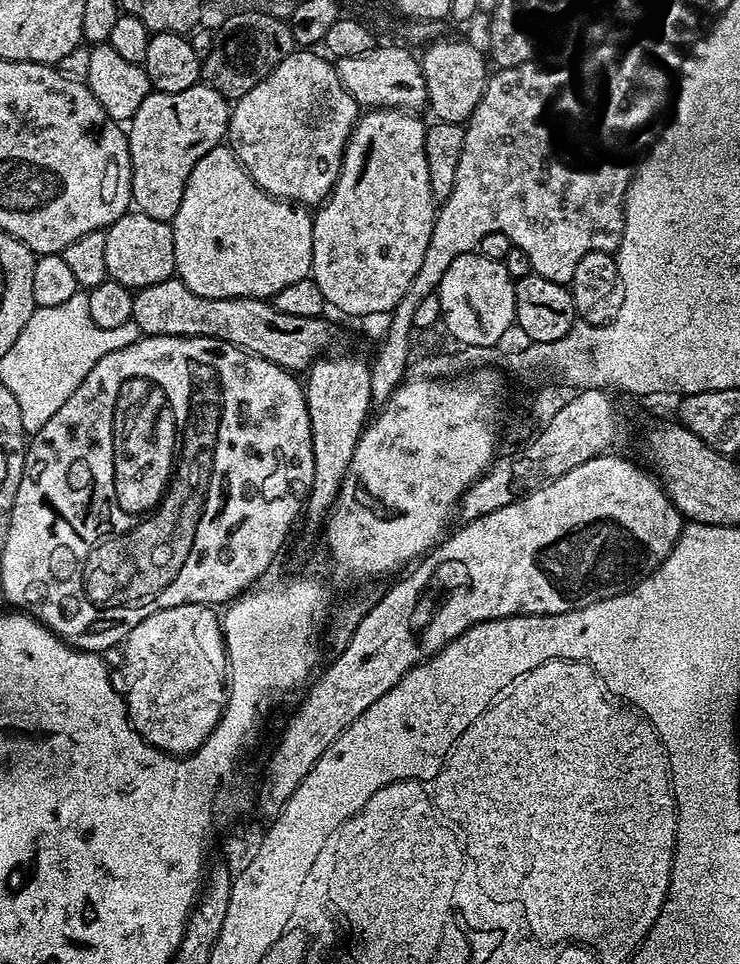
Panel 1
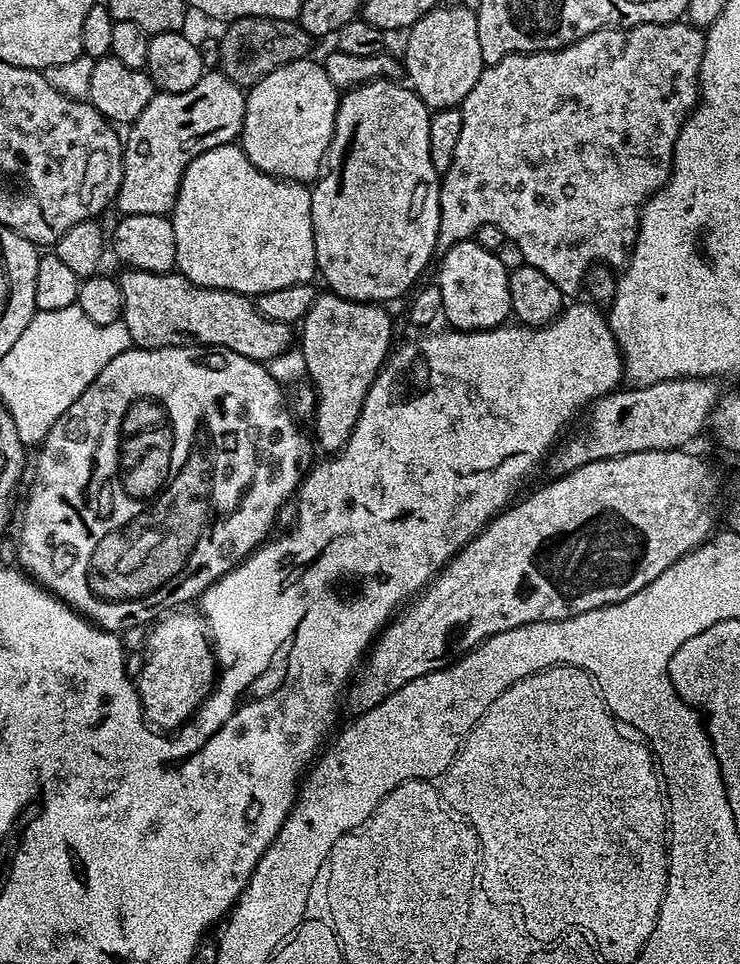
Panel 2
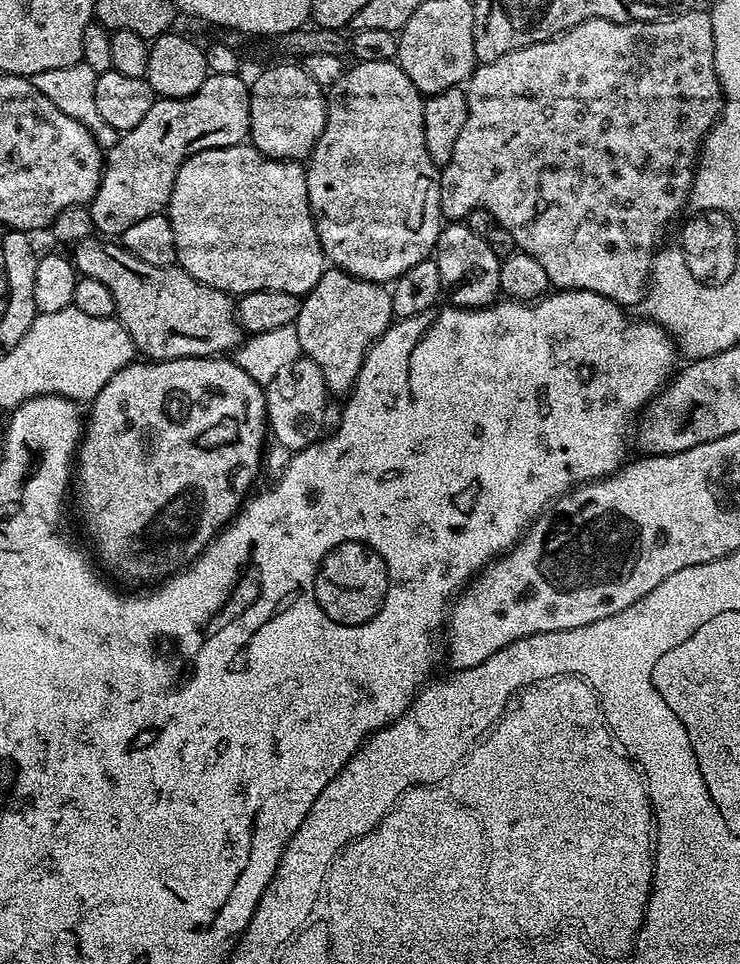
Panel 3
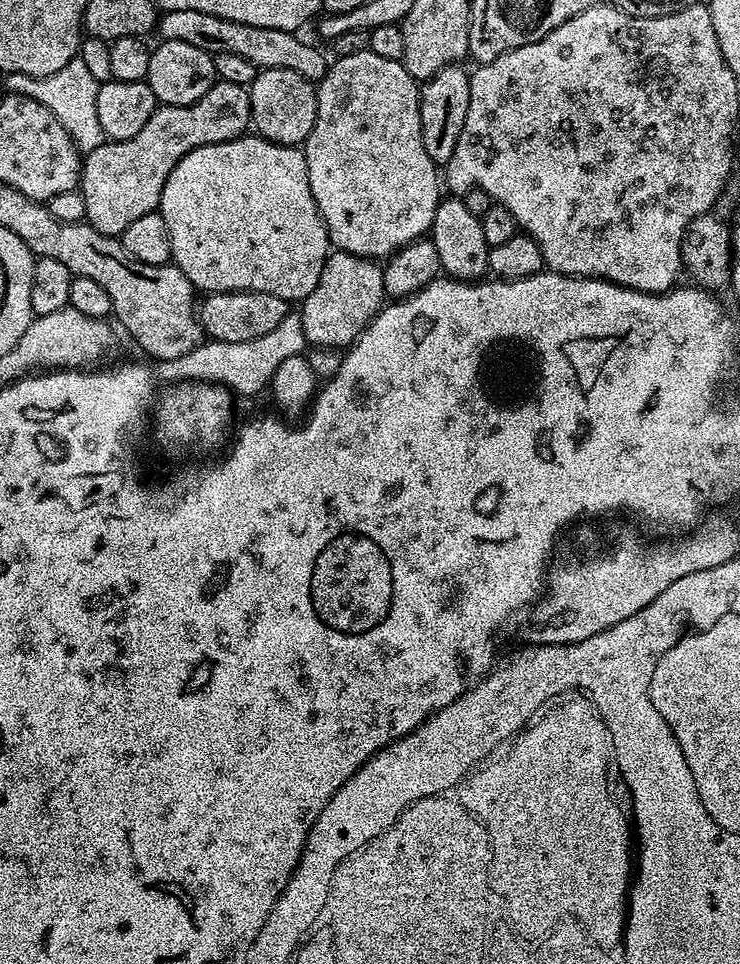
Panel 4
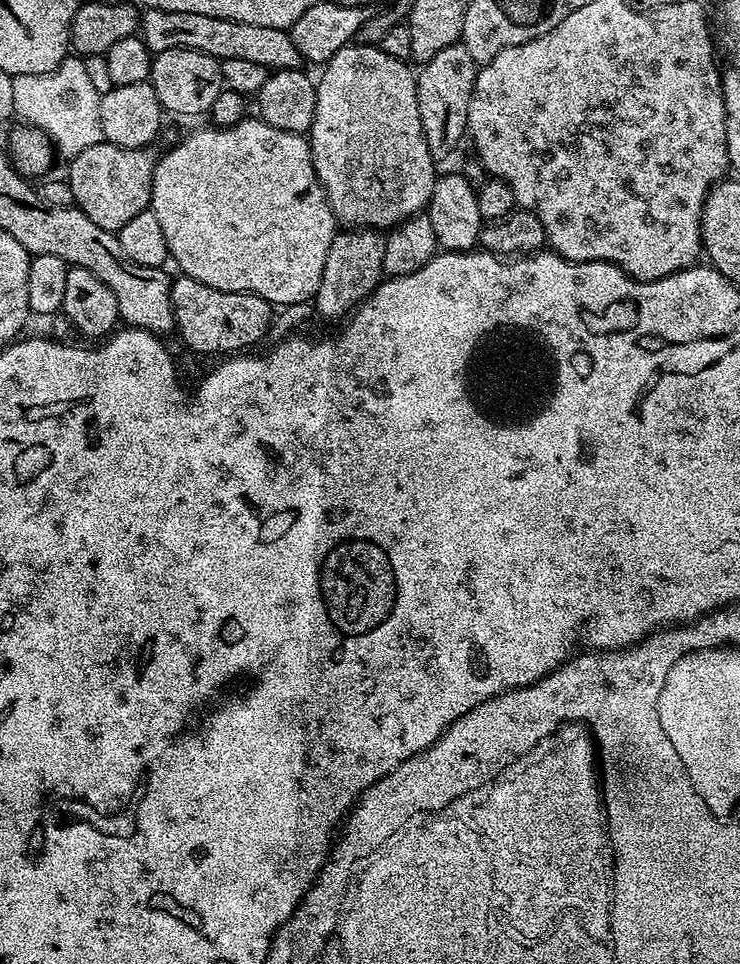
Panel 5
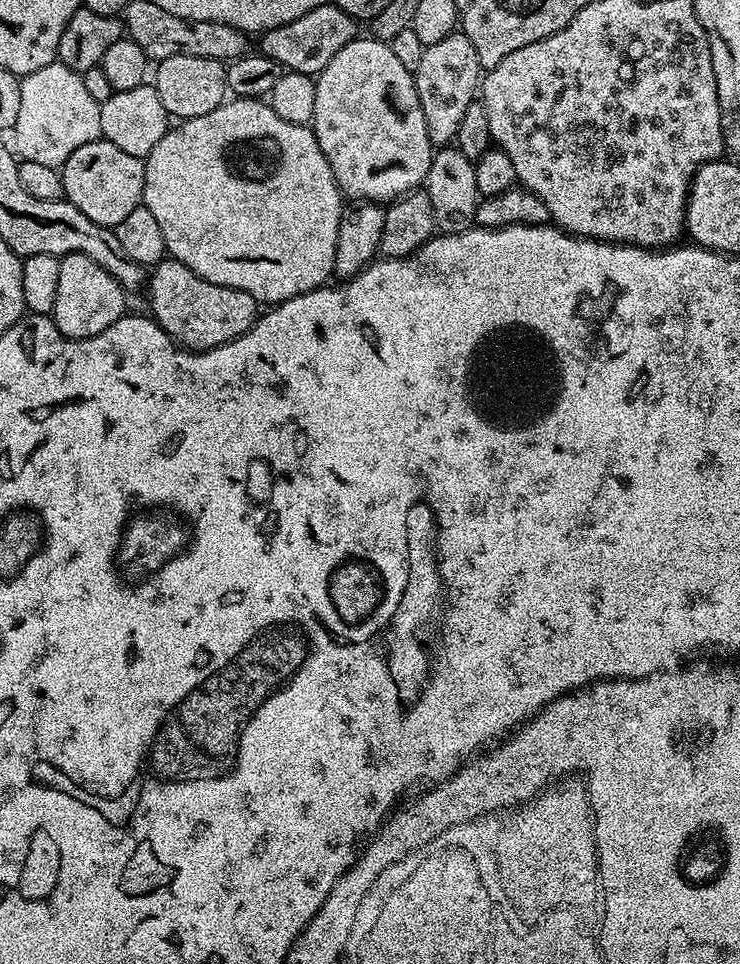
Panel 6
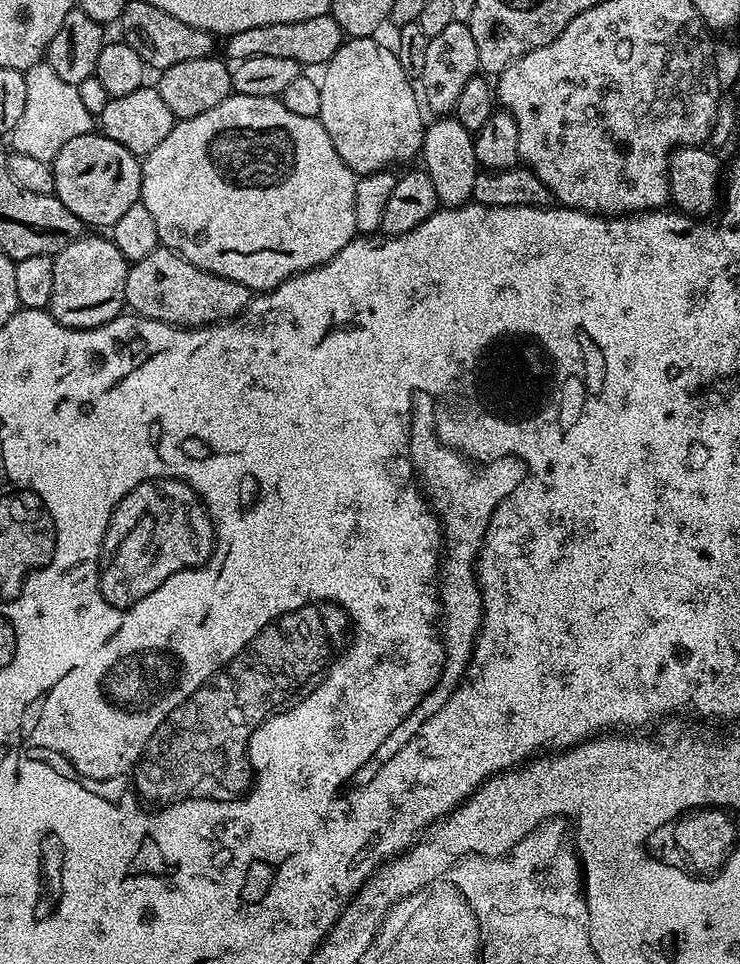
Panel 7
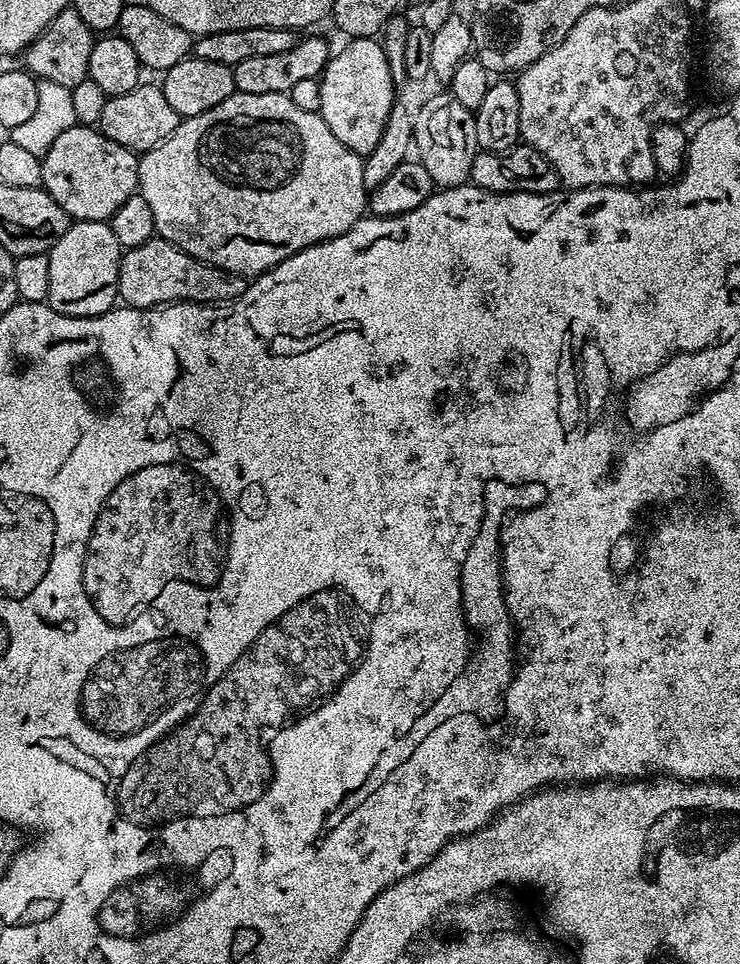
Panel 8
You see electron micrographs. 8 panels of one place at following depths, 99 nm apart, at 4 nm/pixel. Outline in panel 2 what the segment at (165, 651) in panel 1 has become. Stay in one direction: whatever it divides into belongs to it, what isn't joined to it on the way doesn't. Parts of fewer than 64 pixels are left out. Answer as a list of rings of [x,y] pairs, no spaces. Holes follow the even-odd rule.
[[[188,610],[167,613],[152,626],[146,644],[146,662],[136,678],[145,720],[164,732],[175,731],[187,723],[212,692],[218,678],[207,623],[199,613],[184,611]]]

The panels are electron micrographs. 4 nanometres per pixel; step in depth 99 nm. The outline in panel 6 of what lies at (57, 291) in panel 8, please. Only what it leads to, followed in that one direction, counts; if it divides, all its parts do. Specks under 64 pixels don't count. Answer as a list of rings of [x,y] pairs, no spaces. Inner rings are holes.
[[[77,252],[69,256],[61,256],[58,266],[58,295],[50,319],[67,340],[89,340],[94,338],[94,334],[102,334],[102,330],[106,330],[106,326],[114,326],[114,322],[118,322],[124,317],[126,314],[124,296],[126,296],[126,289],[102,266],[98,266],[98,262],[94,262],[94,258],[86,258],[86,254]]]

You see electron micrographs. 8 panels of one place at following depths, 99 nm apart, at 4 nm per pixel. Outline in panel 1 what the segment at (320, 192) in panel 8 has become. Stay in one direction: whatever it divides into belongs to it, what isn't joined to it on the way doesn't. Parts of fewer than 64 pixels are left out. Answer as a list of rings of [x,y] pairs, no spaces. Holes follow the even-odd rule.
[[[221,146],[202,154],[190,170],[182,206],[170,221],[174,234],[174,262],[176,276],[194,294],[202,298],[254,298],[268,300],[278,290],[286,290],[294,282],[302,282],[312,275],[313,213],[307,207],[277,200],[264,192],[250,178],[231,147]]]

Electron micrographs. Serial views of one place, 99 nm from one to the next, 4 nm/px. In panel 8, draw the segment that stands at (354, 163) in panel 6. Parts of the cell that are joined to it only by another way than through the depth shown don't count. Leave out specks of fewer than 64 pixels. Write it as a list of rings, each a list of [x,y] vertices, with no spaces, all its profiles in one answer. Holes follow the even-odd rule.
[[[352,38],[347,41],[348,45],[340,53],[333,55],[319,77],[320,89],[322,90],[322,106],[320,107],[320,117],[334,130],[334,138],[342,142],[350,150],[354,150],[365,157],[378,146],[378,138],[382,138],[382,130],[390,118],[392,105],[397,103],[397,87],[392,83],[390,74],[390,64],[386,62],[384,45],[376,38]]]

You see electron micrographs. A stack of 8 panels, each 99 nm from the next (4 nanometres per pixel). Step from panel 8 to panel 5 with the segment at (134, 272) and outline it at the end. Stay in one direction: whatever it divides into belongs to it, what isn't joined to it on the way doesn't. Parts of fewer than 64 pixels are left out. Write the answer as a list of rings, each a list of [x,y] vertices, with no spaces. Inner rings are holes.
[[[180,274],[172,281],[170,302],[174,310],[175,331],[180,332],[186,347],[204,356],[212,356],[215,352],[240,354],[255,349],[252,347],[272,330],[273,305],[258,294],[214,290],[194,278]]]

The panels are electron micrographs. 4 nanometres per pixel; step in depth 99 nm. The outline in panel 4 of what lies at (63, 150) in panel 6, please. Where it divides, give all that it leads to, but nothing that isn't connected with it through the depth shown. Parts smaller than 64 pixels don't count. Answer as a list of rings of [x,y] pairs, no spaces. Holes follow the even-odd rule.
[[[79,58],[72,60],[66,66],[62,66],[62,70],[58,70],[58,74],[27,76],[9,72],[3,79],[5,86],[8,87],[5,89],[9,93],[29,96],[42,102],[42,106],[46,106],[46,110],[50,110],[50,114],[54,114],[54,118],[58,118],[58,122],[62,122],[62,126],[66,126],[70,138],[81,153],[86,154],[106,143],[102,122],[98,122],[98,90],[101,83],[90,74],[84,61]]]

